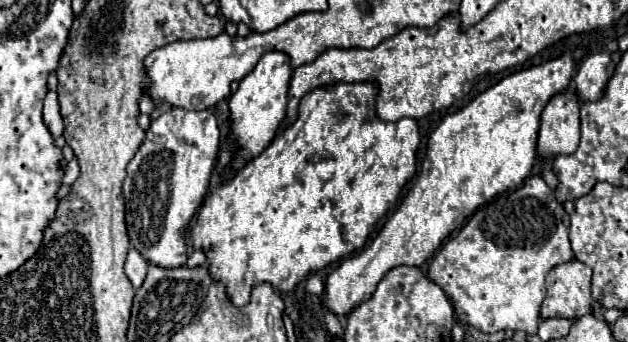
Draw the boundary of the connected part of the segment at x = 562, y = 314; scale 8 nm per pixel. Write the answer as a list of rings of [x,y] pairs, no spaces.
[[[579,260],[555,266],[547,274],[547,296],[541,304],[541,320],[581,318],[593,312],[591,268]]]

